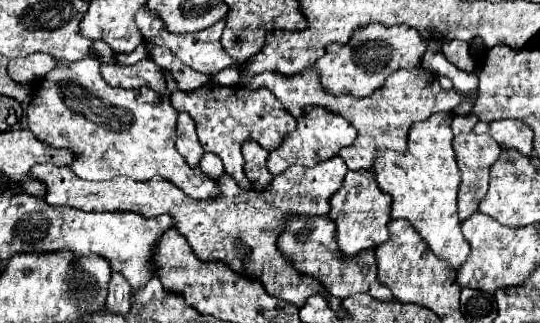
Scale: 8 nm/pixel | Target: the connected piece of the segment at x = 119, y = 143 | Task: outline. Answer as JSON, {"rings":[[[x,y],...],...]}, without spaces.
{"rings":[[[86,57],[78,61],[78,69],[72,69],[72,83],[44,83],[44,87],[38,89],[34,101],[26,109],[28,127],[48,145],[74,149],[78,159],[70,169],[82,179],[106,181],[122,175],[134,181],[148,181],[158,175],[192,199],[218,197],[218,183],[200,169],[190,167],[176,151],[174,127],[178,115],[170,105],[170,93],[178,91],[178,83],[170,71],[162,69],[162,75],[166,79],[166,91],[162,95],[150,87],[110,87],[102,83],[102,75],[98,75],[98,61]]]}

